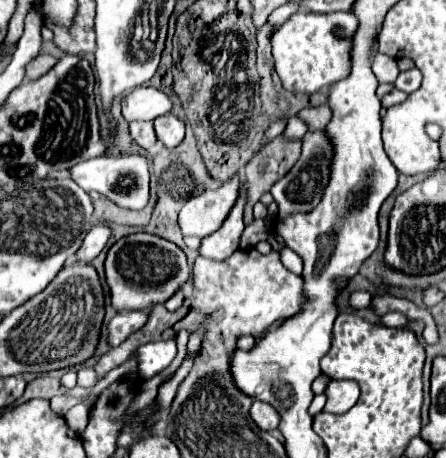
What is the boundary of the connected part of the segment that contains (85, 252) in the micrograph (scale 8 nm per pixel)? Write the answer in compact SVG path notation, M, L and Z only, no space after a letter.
M100 224L100 226L94 226L94 228L86 234L86 238L84 238L80 250L76 252L78 262L90 262L90 260L94 260L94 258L102 252L102 248L106 246L108 236L110 236L110 230L108 230L106 226L102 226L102 224Z

